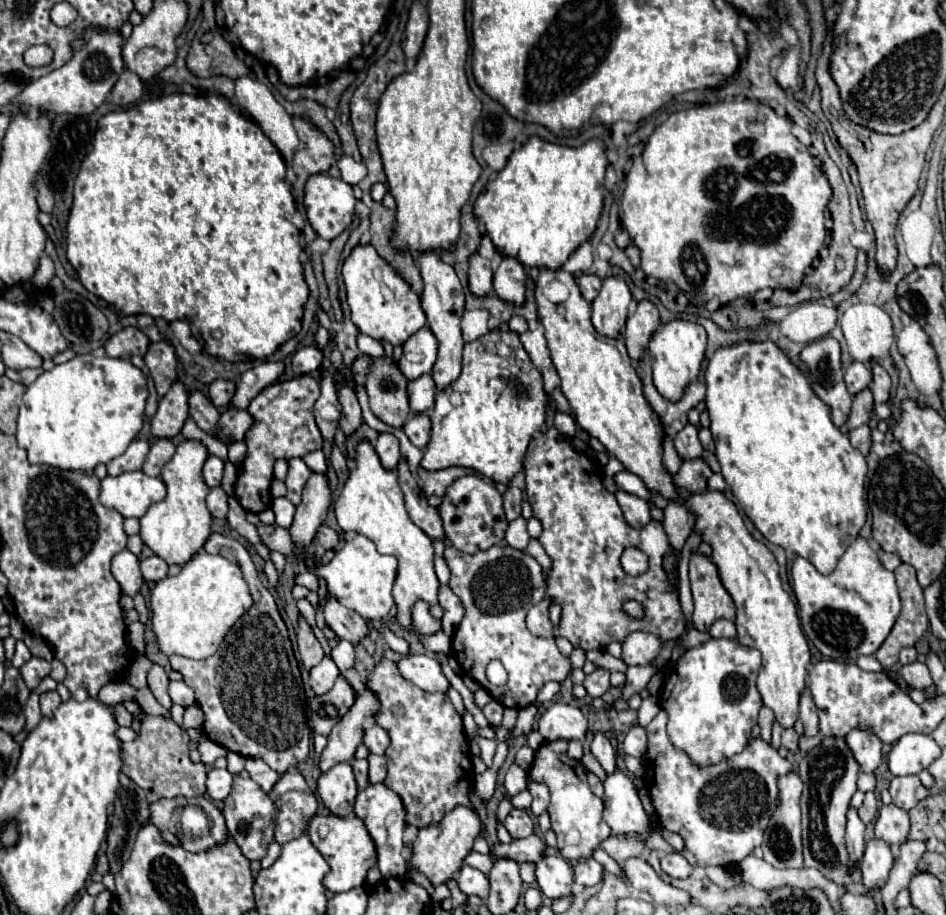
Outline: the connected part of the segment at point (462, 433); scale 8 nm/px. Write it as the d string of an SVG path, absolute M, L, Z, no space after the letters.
M509 329L489 331L465 345L459 379L437 393L431 441L423 451L421 467L427 471L469 467L495 483L509 485L523 471L527 445L543 427L547 405L543 377L531 363L519 335Z

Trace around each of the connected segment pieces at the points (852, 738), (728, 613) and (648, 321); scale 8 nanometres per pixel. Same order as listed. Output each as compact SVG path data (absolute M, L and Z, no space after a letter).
M851 731L847 737L847 747L851 749L855 761L863 773L873 773L881 763L881 741L867 731Z
M693 551L689 563L689 579L695 601L693 627L697 631L709 631L717 619L735 621L733 599L721 585L717 567L709 557L701 557Z
M641 301L635 305L635 313L627 319L627 327L625 327L625 347L629 351L629 357L633 361L641 361L647 345L653 337L653 333L659 329L661 321L659 321L659 313L657 307L649 301Z

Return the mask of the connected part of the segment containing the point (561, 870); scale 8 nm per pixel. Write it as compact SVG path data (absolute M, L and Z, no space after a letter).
M543 855L535 869L539 889L549 899L561 899L573 891L573 867L559 855Z

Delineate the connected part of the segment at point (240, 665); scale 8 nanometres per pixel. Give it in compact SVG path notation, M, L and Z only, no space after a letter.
M213 533L207 539L203 549L211 555L221 555L221 557L225 557L231 563L241 567L243 577L249 585L249 593L253 597L253 605L237 621L237 625L225 635L225 639L219 645L215 655L211 655L209 659L203 659L203 661L193 661L193 659L187 659L181 655L173 655L173 657L169 657L171 667L175 671L179 671L183 675L183 681L195 691L197 703L205 711L203 731L209 739L217 741L225 749L235 751L243 757L263 759L277 773L285 773L289 767L299 765L307 757L309 733L311 733L307 727L307 719L305 719L305 697L301 697L301 695L305 695L303 681L299 675L297 661L293 657L293 647L291 647L291 641L287 635L287 627L285 627L285 623L277 611L273 595L261 585L257 571L255 571L255 565L251 561L247 549L241 543L237 543L233 537Z

